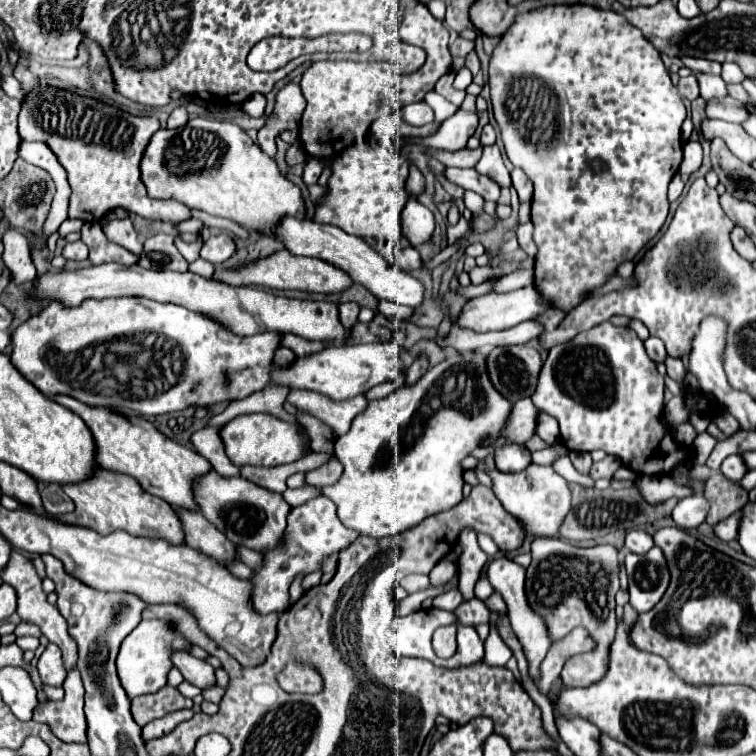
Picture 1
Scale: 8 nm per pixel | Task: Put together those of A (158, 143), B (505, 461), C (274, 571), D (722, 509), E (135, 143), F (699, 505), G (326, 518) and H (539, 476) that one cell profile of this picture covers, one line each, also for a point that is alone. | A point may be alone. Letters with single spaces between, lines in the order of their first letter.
A
B
C G
D
E
F
H

